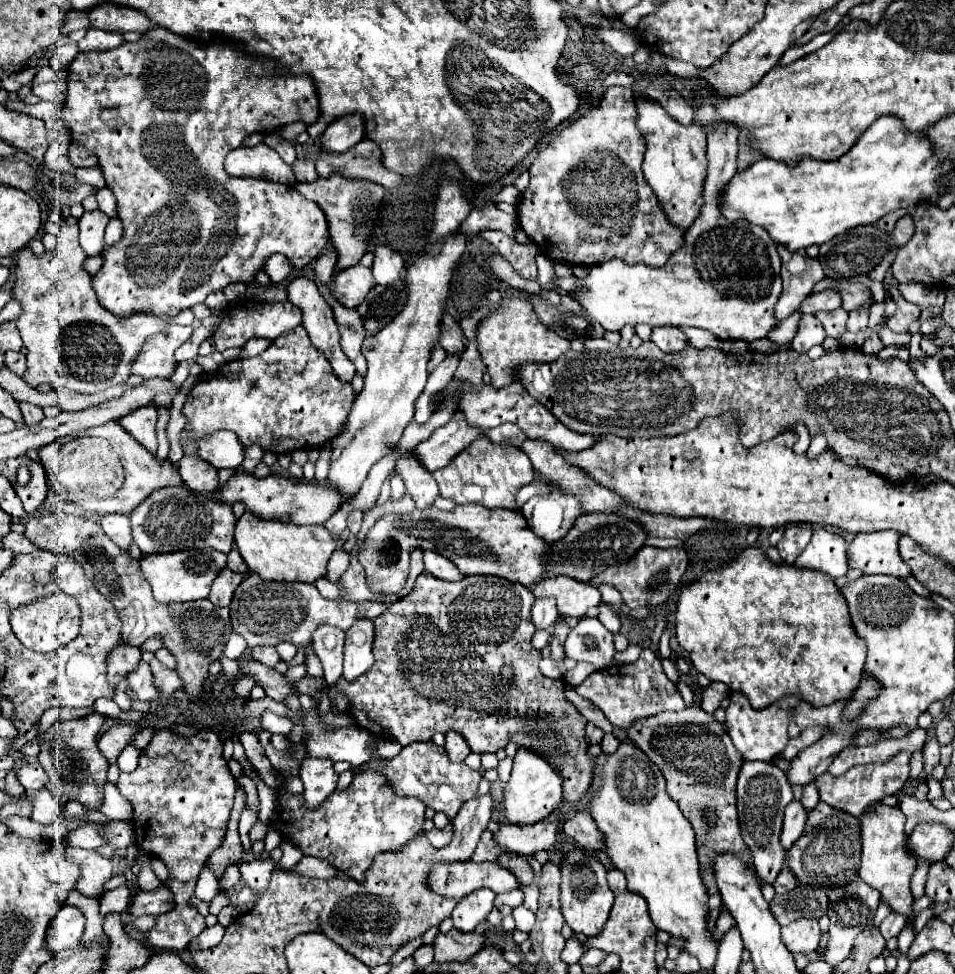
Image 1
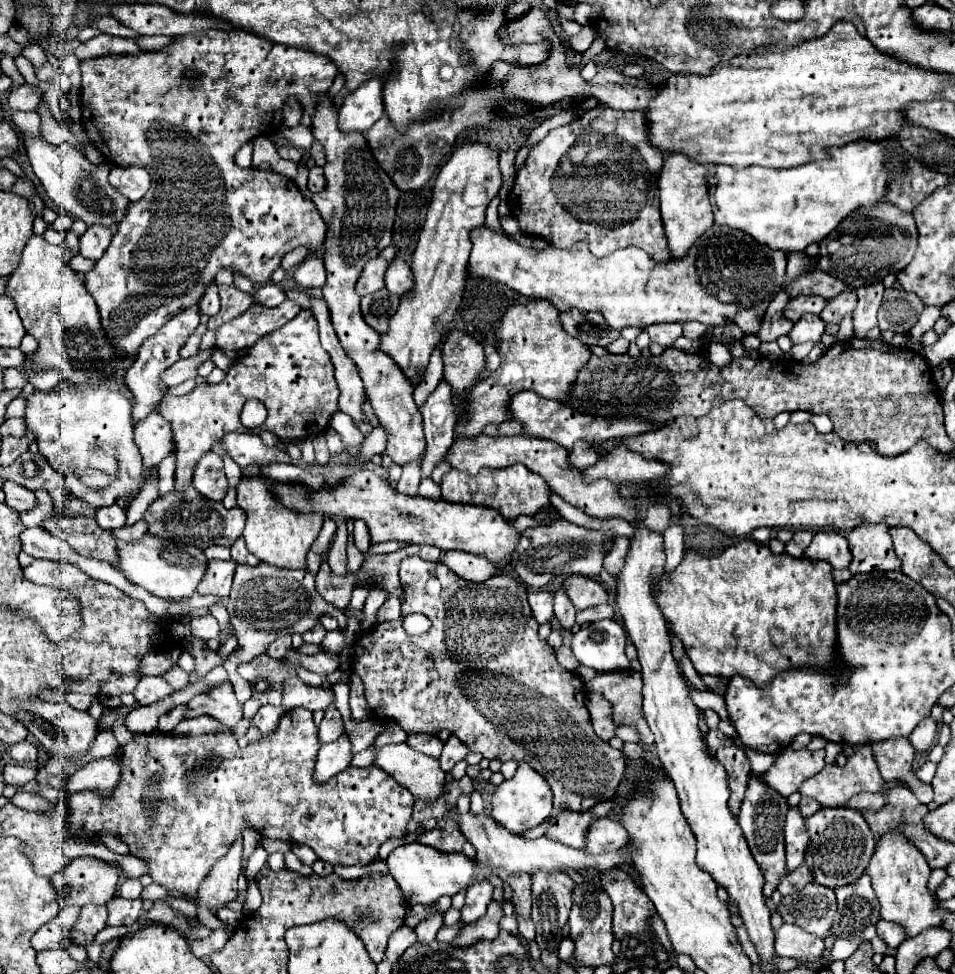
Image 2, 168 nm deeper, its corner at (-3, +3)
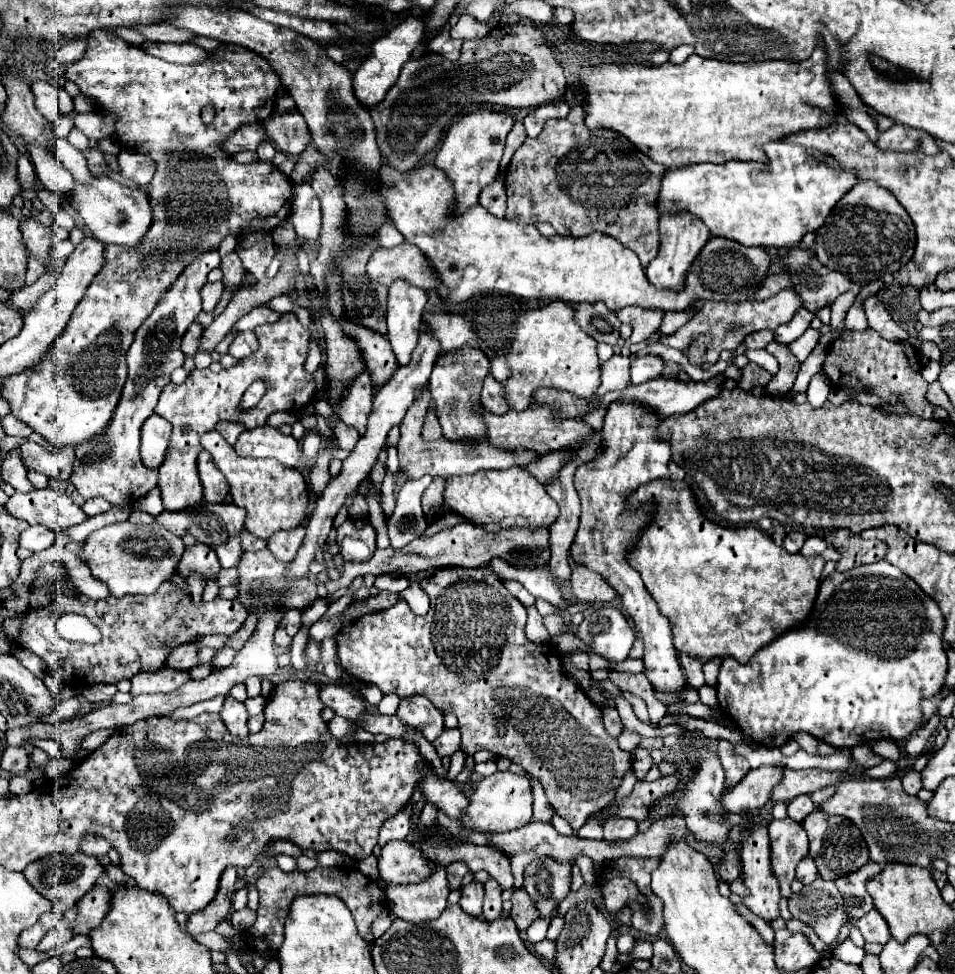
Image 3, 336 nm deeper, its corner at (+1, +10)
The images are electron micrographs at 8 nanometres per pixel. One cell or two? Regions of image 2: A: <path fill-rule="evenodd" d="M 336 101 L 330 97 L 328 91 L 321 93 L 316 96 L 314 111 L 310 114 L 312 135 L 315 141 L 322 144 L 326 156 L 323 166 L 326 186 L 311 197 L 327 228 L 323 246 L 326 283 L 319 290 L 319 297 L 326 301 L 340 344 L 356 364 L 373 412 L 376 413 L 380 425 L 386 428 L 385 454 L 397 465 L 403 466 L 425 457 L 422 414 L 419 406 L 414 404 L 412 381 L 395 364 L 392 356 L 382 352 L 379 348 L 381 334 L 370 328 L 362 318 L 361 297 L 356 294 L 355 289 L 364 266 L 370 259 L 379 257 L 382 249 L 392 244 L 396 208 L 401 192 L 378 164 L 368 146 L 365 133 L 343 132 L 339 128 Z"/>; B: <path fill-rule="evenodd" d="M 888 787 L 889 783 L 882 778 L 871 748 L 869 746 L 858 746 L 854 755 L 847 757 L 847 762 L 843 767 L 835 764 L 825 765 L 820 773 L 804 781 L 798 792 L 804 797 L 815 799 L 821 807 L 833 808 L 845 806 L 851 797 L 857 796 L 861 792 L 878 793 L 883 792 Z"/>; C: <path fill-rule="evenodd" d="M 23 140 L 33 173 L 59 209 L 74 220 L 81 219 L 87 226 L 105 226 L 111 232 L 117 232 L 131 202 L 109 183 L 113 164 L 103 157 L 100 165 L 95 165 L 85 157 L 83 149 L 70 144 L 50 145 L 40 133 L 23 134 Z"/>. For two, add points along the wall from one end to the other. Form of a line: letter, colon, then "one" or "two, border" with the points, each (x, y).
A: one
B: one
C: one

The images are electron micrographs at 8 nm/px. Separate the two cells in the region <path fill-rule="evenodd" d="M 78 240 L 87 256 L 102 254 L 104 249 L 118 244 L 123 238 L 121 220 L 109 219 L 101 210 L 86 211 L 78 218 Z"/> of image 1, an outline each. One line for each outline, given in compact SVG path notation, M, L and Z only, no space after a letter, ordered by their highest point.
M101 210L86 211L78 218L78 240L87 256L96 256L104 251L104 235L110 219Z
M112 218L107 223L106 232L104 235L104 249L111 248L112 245L118 244L123 238L124 228L121 220Z

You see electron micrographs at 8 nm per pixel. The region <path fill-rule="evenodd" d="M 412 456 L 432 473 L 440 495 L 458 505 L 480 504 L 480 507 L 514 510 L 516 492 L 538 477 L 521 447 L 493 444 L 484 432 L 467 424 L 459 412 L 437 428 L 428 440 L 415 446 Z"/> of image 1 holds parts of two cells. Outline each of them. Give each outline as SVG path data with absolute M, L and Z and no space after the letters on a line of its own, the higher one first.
M455 412L453 418L444 426L437 428L431 437L420 442L412 450L412 456L419 461L427 472L432 473L447 466L461 450L466 450L483 432L471 427L462 413Z
M484 432L466 450L440 470L432 472L433 478L443 498L453 500L458 505L480 504L480 507L515 509L514 498L521 487L536 479L537 473L531 460L521 447L511 444L493 444Z

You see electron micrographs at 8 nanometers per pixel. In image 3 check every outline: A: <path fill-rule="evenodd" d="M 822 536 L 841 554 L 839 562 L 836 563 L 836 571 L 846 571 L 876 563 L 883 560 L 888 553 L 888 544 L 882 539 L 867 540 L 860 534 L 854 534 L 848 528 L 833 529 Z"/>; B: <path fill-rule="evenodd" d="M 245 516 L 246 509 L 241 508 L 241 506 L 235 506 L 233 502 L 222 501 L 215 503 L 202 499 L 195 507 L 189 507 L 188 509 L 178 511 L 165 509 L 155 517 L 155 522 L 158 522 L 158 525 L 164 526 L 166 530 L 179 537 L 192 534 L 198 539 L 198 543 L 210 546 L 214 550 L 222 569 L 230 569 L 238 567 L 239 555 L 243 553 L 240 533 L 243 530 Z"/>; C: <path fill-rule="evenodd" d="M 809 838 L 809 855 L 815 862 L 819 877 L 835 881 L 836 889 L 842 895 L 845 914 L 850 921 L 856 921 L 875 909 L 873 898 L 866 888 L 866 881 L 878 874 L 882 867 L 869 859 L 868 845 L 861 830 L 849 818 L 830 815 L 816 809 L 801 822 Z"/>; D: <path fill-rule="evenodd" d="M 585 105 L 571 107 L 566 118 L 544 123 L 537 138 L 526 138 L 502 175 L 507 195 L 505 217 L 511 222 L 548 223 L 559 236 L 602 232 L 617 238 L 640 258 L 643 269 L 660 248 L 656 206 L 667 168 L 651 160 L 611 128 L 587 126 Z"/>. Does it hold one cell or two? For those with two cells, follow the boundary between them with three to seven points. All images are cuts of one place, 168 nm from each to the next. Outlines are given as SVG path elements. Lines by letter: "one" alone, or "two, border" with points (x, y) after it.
A: one
B: one
C: two, border (868, 858), (857, 869), (834, 880)
D: one

